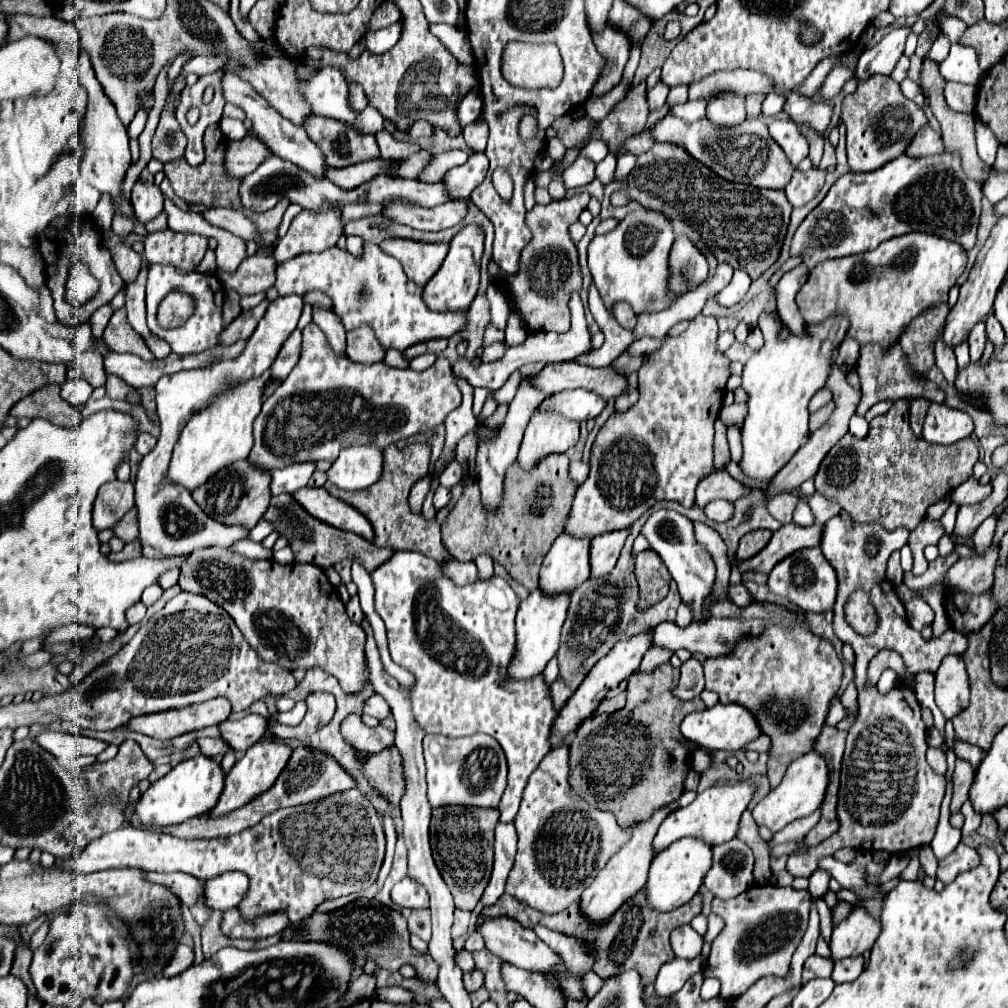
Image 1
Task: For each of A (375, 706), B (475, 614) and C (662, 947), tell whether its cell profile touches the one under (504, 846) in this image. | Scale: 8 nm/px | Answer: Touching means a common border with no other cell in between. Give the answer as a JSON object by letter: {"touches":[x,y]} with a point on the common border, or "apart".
{"A":"apart","B":{"touches":[506,823]},"C":{"touches":[495,903]}}

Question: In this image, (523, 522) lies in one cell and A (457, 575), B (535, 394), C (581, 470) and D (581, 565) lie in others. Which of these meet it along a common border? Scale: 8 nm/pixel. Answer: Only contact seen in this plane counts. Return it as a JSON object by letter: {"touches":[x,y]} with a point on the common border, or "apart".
{"A":{"touches":[462,561]},"B":{"touches":[502,489]},"C":{"touches":[569,474]},"D":{"touches":[544,558]}}

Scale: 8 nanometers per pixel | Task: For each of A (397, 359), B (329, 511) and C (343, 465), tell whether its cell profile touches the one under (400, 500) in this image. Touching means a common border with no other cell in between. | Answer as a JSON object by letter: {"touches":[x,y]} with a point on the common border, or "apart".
{"A":"apart","B":{"touches":[354,509]},"C":{"touches":[368,486]}}

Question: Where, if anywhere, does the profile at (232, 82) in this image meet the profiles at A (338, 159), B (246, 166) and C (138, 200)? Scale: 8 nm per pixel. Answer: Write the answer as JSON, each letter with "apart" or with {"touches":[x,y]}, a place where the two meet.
{"A":{"touches":[316,145]},"B":{"touches":[261,139]},"C":"apart"}

